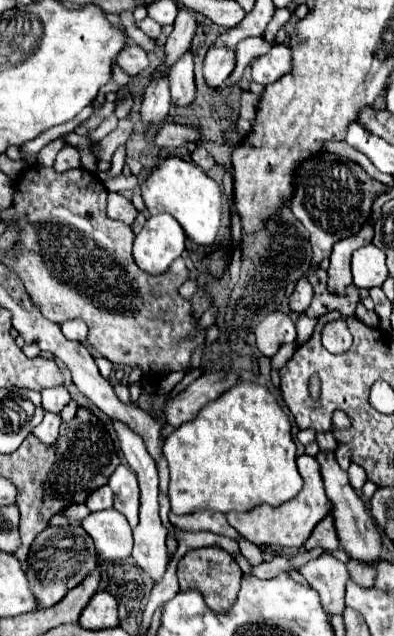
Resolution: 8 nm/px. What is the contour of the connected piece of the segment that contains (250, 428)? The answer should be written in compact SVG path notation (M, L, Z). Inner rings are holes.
M240 381L200 409L196 419L182 423L164 439L164 457L170 467L170 503L178 515L198 509L220 513L250 511L260 503L272 507L290 501L302 489L302 477L296 469L296 445L290 437L290 419L278 405L272 391L264 385Z

